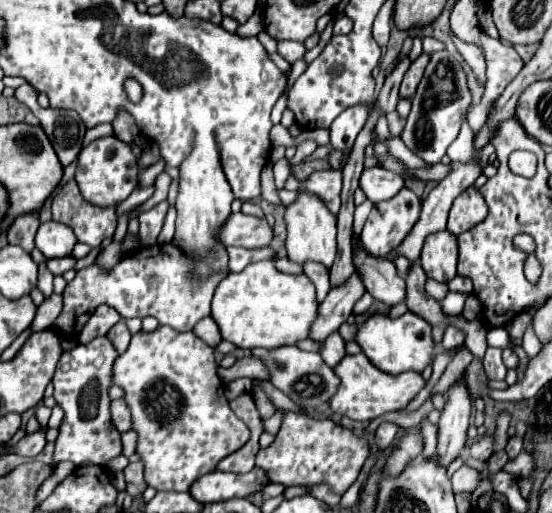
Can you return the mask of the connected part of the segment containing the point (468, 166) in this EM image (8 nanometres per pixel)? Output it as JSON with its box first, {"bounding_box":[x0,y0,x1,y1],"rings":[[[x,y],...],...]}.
{"bounding_box":[383,163,481,261],"rings":[[[451,163],[453,171],[437,183],[437,187],[427,195],[427,199],[423,201],[423,209],[421,209],[421,217],[419,221],[415,223],[415,227],[411,229],[411,235],[407,235],[407,239],[403,239],[403,243],[399,247],[395,247],[395,251],[389,251],[387,255],[383,255],[383,259],[387,261],[395,261],[397,257],[407,257],[409,261],[419,261],[421,259],[421,249],[423,249],[423,241],[431,235],[431,233],[439,233],[445,229],[447,225],[447,215],[449,215],[449,209],[451,209],[451,203],[455,201],[455,197],[459,197],[463,191],[467,191],[475,179],[481,175],[479,171],[479,165],[477,163]]]}

